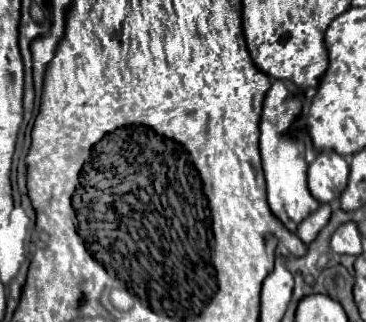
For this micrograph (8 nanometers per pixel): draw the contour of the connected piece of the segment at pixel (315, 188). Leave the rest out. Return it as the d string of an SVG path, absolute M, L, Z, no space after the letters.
M325 149L317 153L317 159L309 165L309 191L319 203L333 203L347 187L347 177L349 177L349 163L345 161L345 157L333 149Z

